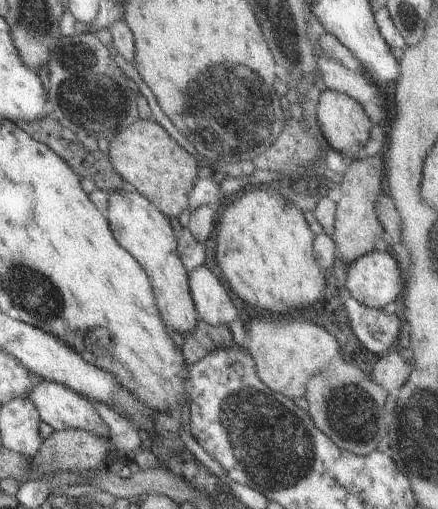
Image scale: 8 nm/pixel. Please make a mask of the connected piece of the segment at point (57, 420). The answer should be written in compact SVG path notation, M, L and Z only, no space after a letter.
M29 375L31 382L30 389L25 398L37 410L38 417L43 423L51 426L54 431L60 429L81 428L91 431L100 437L105 437L111 444L109 431L98 414L95 414L95 408L85 398L80 398L73 390L66 388L63 384L46 380L36 375Z

